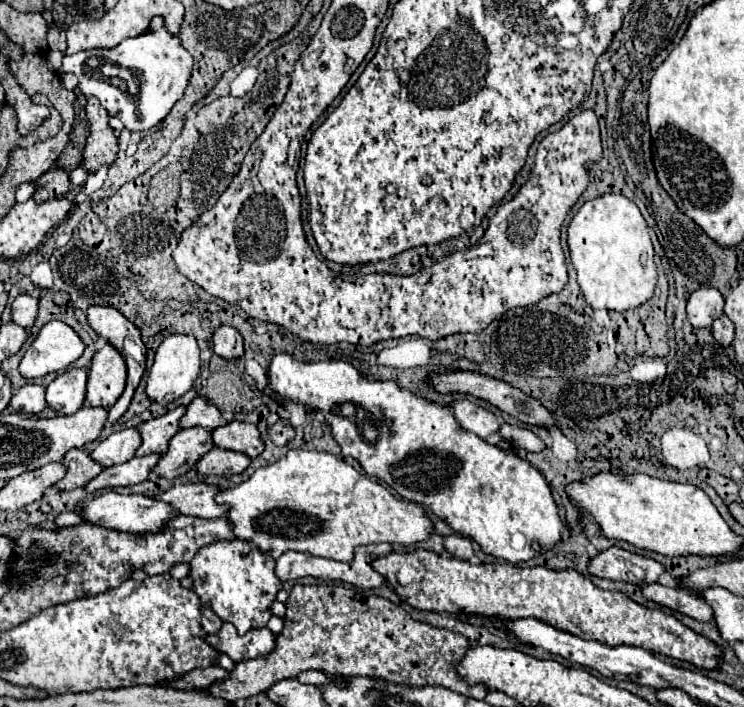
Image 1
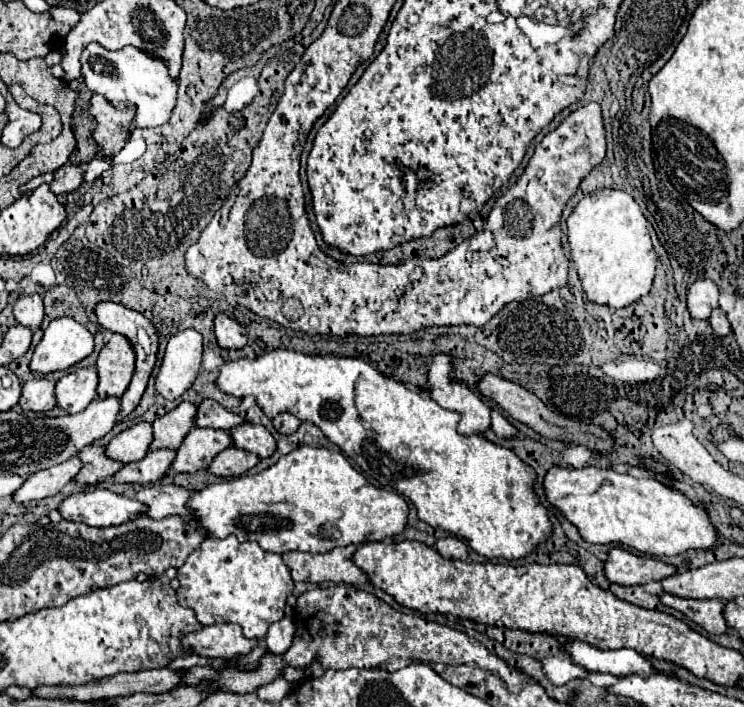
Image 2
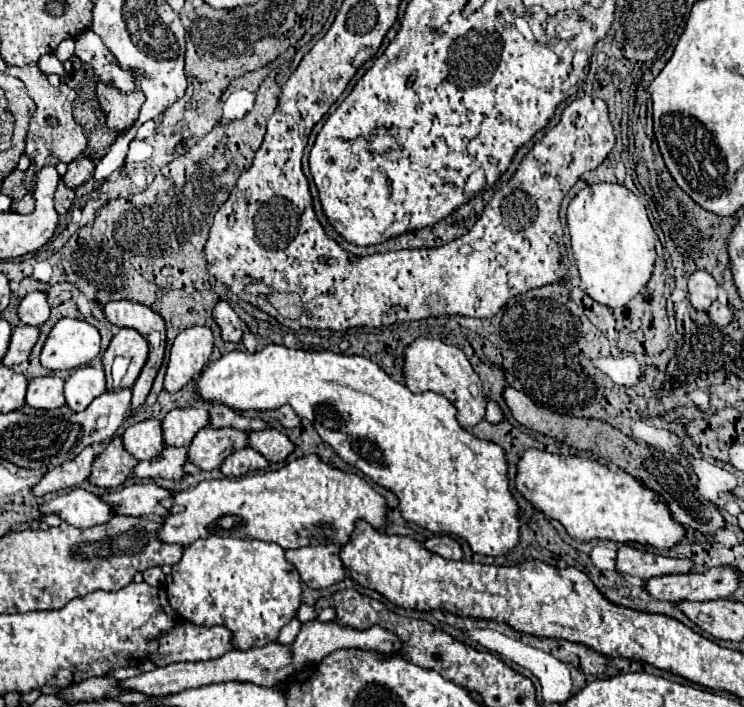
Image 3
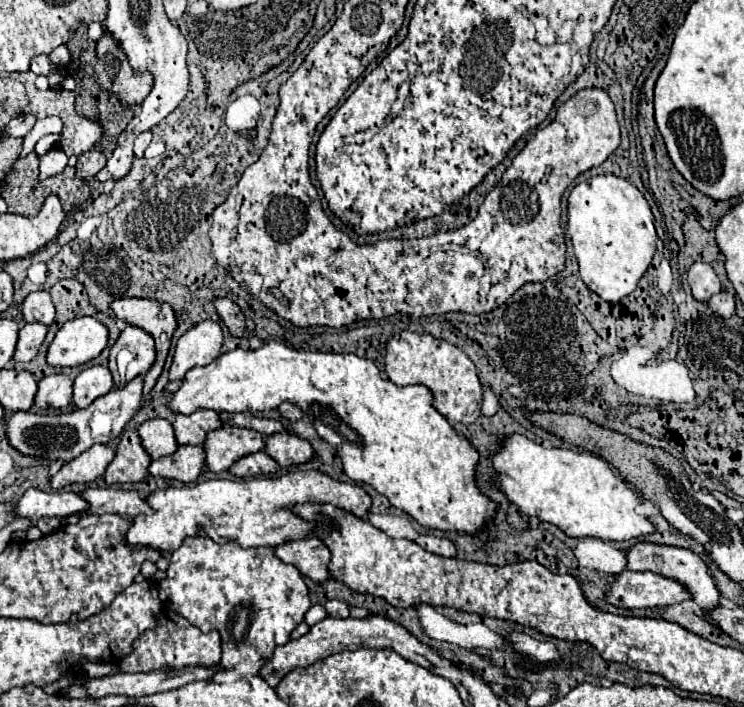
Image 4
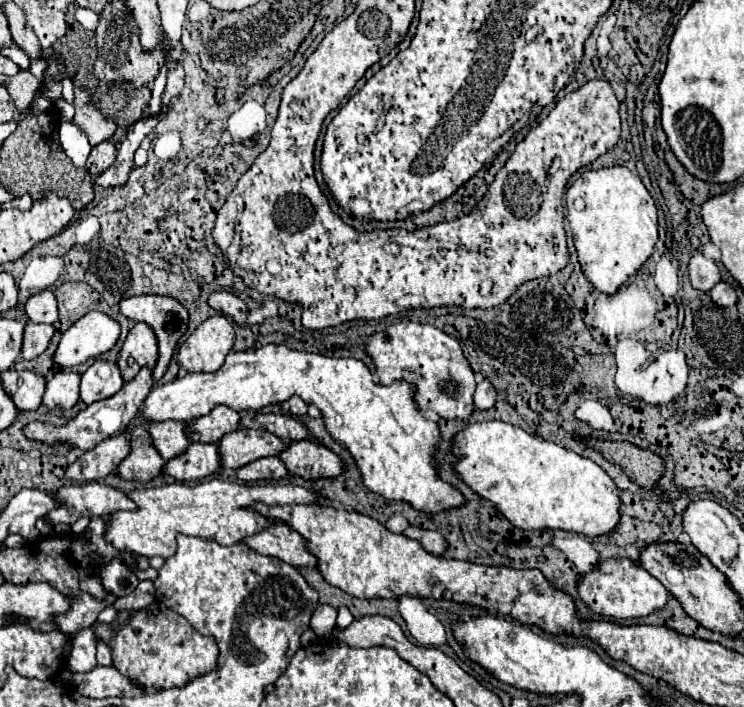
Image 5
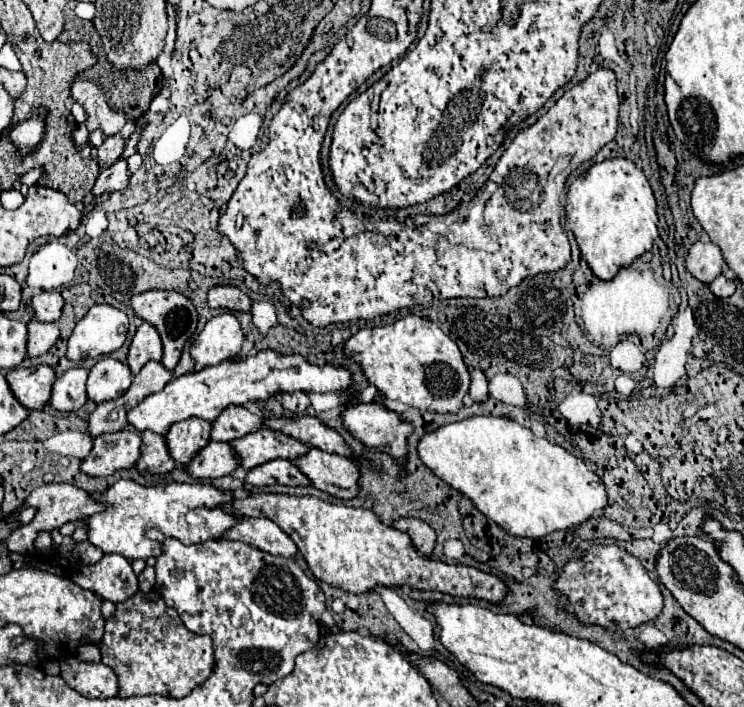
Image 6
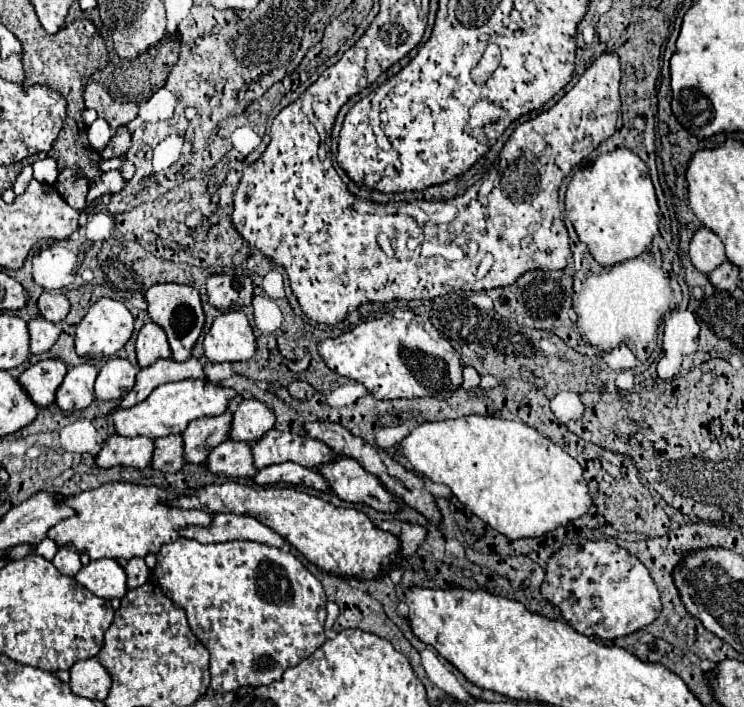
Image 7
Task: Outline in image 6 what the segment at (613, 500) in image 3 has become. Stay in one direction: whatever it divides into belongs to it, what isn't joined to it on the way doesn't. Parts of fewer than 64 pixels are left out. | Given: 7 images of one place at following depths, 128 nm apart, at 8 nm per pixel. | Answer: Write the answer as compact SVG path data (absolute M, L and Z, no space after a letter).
M472 416L462 422L442 426L428 432L418 446L422 462L436 472L446 484L468 496L472 504L508 534L522 538L542 538L554 530L568 530L590 520L598 510L608 506L608 494L598 478L582 458L576 458L558 444L546 438L536 438L528 428L510 420L494 416Z

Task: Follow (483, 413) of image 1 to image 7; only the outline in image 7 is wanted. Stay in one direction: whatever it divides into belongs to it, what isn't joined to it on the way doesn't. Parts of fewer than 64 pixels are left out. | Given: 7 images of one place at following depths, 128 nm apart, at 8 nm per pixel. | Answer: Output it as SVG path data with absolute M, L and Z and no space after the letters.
M404 312L402 316L386 314L378 320L368 320L340 338L328 338L318 346L320 356L326 366L346 378L352 378L364 384L372 396L380 400L396 400L396 398L436 398L448 400L462 386L462 364L460 354L452 348L452 344L438 334L432 322L420 314Z

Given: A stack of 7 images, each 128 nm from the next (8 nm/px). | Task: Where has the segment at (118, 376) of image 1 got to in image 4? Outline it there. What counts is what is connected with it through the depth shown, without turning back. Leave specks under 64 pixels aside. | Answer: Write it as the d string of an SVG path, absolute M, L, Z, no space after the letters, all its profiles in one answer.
M126 326L120 334L120 338L116 340L116 344L110 348L110 356L108 356L108 368L114 376L114 384L120 386L120 378L118 378L118 372L116 372L116 354L118 350L130 350L136 354L136 358L128 364L128 370L126 370L126 382L130 382L132 378L136 376L144 376L144 372L148 372L148 368L154 364L154 358L156 358L156 352L154 352L154 340L148 332L144 332L142 328L136 328L136 326Z

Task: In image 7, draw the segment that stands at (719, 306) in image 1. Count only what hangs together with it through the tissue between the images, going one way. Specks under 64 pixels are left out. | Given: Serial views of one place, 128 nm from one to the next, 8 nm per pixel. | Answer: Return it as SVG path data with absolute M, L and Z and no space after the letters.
M700 228L694 234L694 238L690 240L690 252L688 254L690 254L692 266L706 276L714 268L718 268L722 262L726 262L722 240L714 232L710 232L708 228Z

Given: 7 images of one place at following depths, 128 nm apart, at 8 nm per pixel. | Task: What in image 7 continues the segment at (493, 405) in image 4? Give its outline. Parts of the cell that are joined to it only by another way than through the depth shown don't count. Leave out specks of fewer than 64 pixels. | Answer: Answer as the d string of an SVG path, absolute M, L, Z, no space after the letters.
M464 366L464 382L462 382L462 388L464 390L474 390L478 386L480 386L480 374L472 366Z

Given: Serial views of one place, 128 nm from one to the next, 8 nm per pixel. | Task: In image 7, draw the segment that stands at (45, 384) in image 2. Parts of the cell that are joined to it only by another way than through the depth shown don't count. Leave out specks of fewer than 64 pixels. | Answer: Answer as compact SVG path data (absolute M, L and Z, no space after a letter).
M92 364L70 368L56 390L56 406L64 412L82 410L94 400L94 380L98 370Z

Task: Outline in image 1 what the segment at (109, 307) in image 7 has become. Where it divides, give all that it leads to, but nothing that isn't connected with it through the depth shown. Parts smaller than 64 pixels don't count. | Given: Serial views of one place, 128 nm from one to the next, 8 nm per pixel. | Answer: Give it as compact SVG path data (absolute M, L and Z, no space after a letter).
M52 320L38 332L24 358L20 360L18 372L24 378L42 378L48 372L68 368L84 352L80 336L64 322Z

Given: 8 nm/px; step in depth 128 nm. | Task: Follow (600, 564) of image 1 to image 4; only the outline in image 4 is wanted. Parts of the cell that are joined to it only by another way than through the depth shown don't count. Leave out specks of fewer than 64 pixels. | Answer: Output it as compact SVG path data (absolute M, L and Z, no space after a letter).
M638 542L636 546L632 546L626 552L626 560L628 560L628 564L626 564L628 570L634 570L634 572L650 570L650 572L656 572L656 574L662 574L666 578L674 578L674 580L682 582L690 590L690 594L694 596L700 610L710 610L710 608L718 606L718 602L720 602L720 594L716 590L716 584L714 584L712 576L708 574L708 566L692 550L676 548L676 546L658 546L658 544L652 544L652 542Z

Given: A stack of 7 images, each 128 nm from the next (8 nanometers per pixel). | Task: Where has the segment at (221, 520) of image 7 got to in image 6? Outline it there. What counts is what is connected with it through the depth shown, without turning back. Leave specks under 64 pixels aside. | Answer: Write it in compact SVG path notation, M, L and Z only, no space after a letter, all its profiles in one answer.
M240 518L240 522L230 528L224 538L240 540L274 556L294 558L298 554L298 548L290 536L274 520L268 518Z

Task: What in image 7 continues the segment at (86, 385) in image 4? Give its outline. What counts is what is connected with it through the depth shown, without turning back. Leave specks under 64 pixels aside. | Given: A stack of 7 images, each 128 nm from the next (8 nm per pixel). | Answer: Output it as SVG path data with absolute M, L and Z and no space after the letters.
M110 358L98 372L94 384L94 396L98 400L120 400L124 392L130 392L136 378L136 368L124 358Z

